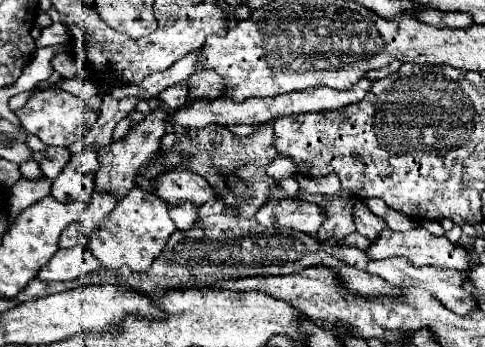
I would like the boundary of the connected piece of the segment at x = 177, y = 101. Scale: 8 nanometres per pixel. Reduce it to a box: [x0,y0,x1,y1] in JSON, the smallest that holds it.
[159,80,187,108]

